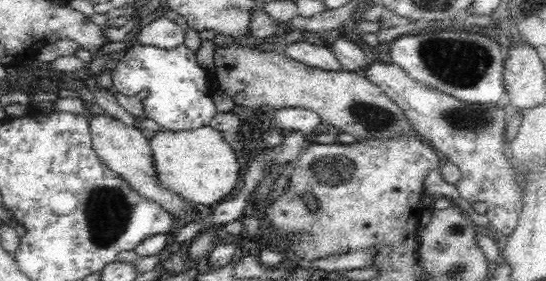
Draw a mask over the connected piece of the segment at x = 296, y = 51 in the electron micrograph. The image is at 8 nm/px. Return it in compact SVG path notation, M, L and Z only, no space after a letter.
M298 41L284 47L284 54L311 68L327 72L343 71L343 65L339 59L327 48L322 47L321 43Z

